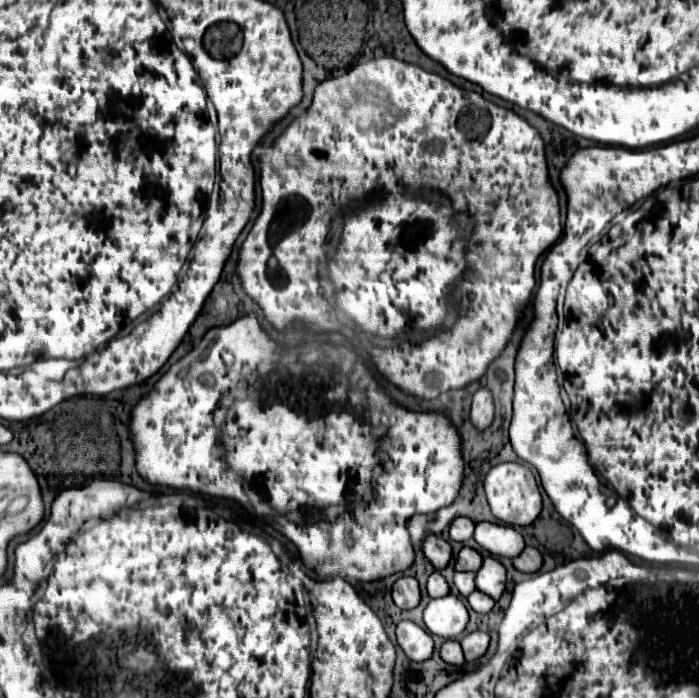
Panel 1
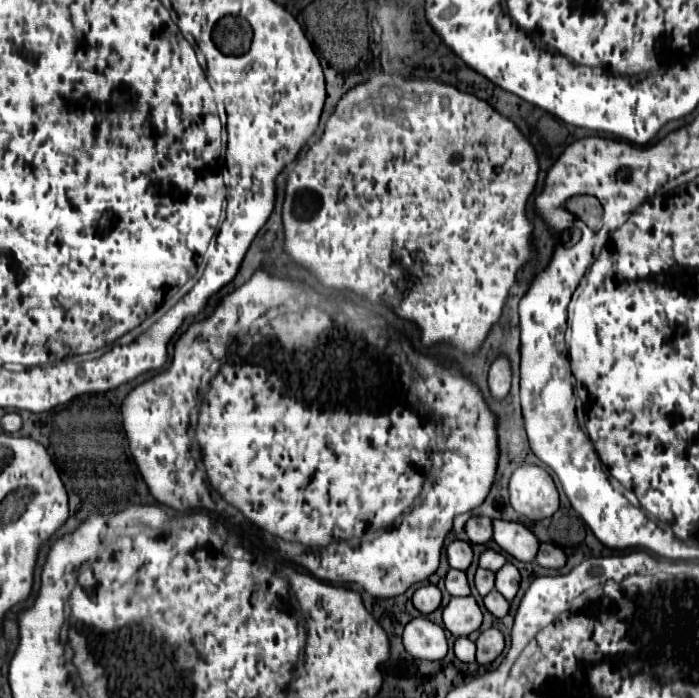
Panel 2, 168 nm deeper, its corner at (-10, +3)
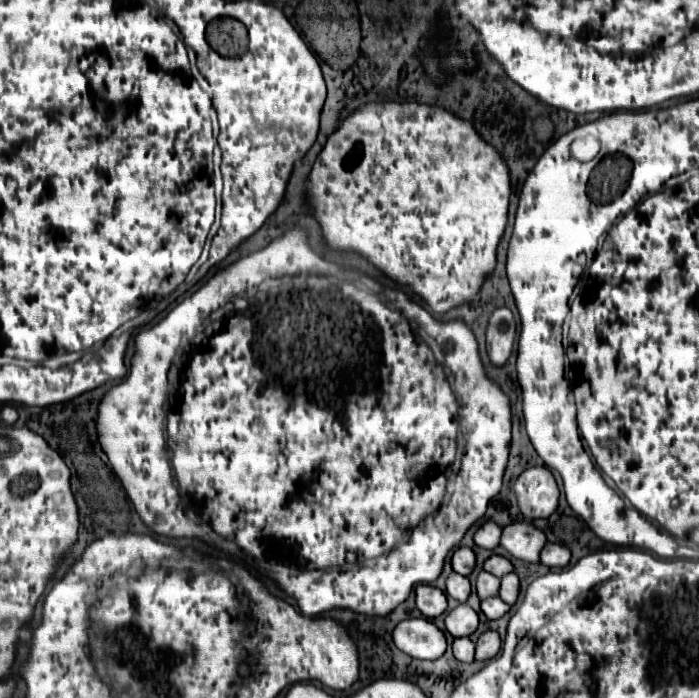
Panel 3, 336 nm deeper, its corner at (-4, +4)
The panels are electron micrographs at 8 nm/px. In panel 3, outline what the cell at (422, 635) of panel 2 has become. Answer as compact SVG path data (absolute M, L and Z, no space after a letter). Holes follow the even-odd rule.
M426 618L402 620L392 632L394 644L412 658L438 660L446 652L446 636Z

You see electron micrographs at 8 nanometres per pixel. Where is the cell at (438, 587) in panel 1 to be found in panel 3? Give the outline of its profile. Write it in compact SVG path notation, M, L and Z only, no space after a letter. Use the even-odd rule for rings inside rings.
M452 572L448 576L448 580L446 580L446 592L448 592L448 596L452 596L458 602L466 602L468 596L470 596L470 582L468 582L468 578Z

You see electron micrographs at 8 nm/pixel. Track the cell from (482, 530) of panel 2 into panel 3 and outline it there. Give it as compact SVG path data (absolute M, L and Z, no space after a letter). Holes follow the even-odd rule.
M484 522L476 534L474 534L474 542L476 546L480 548L488 548L488 550L494 550L498 544L500 544L500 534L502 534L502 528L496 524L496 522Z

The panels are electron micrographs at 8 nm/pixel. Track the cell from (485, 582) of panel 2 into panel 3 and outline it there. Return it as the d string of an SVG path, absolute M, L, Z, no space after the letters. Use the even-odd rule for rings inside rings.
M480 572L478 574L478 596L480 600L486 600L486 598L492 598L492 596L498 596L498 590L500 590L500 580L488 572Z

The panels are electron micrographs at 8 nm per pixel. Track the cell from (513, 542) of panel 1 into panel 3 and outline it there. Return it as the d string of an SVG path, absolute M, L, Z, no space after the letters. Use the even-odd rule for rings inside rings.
M512 522L504 526L500 544L518 560L538 562L540 550L546 544L546 536L542 530L528 522Z

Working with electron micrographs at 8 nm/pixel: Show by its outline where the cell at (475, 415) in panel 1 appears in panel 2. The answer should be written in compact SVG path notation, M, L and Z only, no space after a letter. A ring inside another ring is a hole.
M498 357L488 373L488 387L494 401L502 401L510 391L510 363L506 357Z

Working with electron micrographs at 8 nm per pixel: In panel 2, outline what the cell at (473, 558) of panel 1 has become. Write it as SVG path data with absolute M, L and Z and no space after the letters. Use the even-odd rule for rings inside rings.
M486 549L486 551L480 555L480 561L478 561L478 565L484 567L484 569L488 569L488 571L498 571L504 563L506 563L504 555L500 555L500 553L492 551L492 549Z

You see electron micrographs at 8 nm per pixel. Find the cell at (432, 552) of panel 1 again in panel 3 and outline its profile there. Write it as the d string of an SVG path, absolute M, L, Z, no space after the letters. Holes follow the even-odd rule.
M466 546L456 548L456 552L452 556L452 568L454 568L454 572L458 572L462 576L470 576L472 570L474 570L474 566L476 566L476 554L470 548L466 548Z

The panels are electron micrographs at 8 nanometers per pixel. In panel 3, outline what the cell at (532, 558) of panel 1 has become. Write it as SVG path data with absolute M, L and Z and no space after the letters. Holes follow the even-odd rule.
M548 542L544 548L542 548L542 558L540 558L542 564L546 564L548 568L564 568L568 562L570 562L570 550L562 544L554 544L554 542Z

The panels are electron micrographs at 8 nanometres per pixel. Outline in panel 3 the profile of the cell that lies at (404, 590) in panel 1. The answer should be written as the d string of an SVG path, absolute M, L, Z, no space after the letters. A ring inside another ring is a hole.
M422 584L416 588L416 606L426 618L436 618L448 608L448 598L440 588Z

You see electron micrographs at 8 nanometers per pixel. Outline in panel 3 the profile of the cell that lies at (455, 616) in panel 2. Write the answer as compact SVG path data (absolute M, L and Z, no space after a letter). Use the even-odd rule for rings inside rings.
M460 604L446 616L446 630L454 638L470 636L476 632L476 628L478 628L478 614L468 604Z

